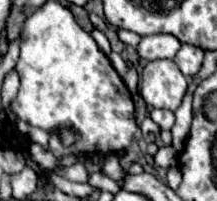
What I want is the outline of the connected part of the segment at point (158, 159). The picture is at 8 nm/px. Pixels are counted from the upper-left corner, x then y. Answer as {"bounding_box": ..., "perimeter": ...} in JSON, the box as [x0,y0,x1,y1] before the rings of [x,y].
{"bounding_box":[155,145,177,169],"perimeter":[[[173,145],[161,147],[161,149],[157,151],[157,155],[155,155],[155,163],[157,163],[159,167],[163,167],[163,169],[169,169],[169,167],[177,165],[177,151],[175,151],[175,147],[173,147]]]}

